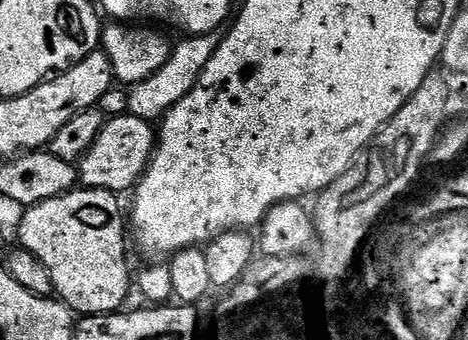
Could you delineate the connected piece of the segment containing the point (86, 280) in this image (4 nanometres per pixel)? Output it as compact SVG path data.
M82 187L24 209L20 247L47 266L54 293L82 317L108 316L126 307L129 284L131 288L129 260L125 257L127 216L121 213L117 200L112 192Z

